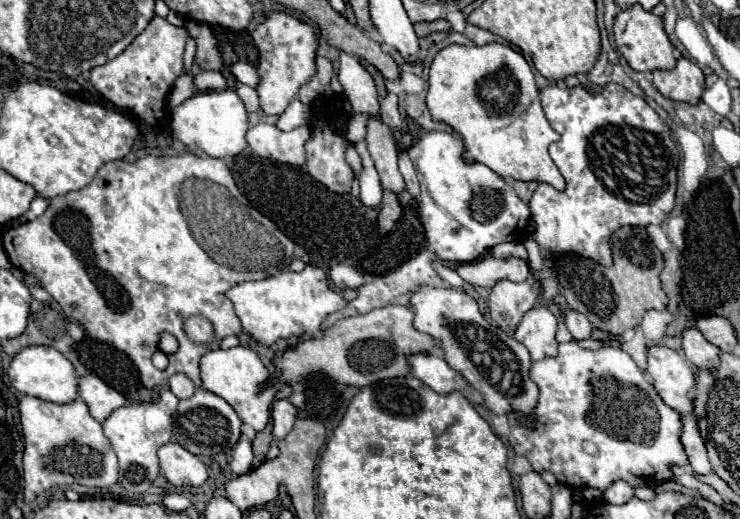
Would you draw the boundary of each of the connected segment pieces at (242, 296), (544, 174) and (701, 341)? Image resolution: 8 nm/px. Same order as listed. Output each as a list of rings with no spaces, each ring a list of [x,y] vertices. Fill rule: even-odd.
[[[307,266],[303,272],[281,272],[259,282],[241,282],[225,294],[241,320],[243,332],[261,346],[271,346],[277,338],[299,338],[303,334],[317,334],[327,314],[345,306],[339,290],[329,282],[325,270]]]
[[[497,42],[483,46],[451,44],[441,52],[437,52],[429,70],[427,108],[435,122],[445,122],[461,136],[465,144],[467,164],[475,164],[475,162],[485,164],[505,180],[511,178],[521,182],[545,182],[557,188],[559,192],[565,190],[565,180],[547,152],[549,144],[559,140],[559,136],[551,128],[541,108],[539,90],[535,86],[535,76],[529,64],[513,48]],[[503,66],[509,68],[513,78],[519,82],[519,92],[513,110],[503,110],[501,114],[493,114],[477,98],[477,80],[497,72]]]
[[[697,328],[685,330],[685,332],[681,334],[681,338],[683,338],[685,358],[687,358],[695,368],[705,368],[705,370],[709,370],[709,372],[713,372],[713,368],[717,368],[721,350],[719,350],[717,346],[709,344]]]

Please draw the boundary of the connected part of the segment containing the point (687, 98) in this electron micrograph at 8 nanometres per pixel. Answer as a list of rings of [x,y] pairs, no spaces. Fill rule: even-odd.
[[[679,58],[673,70],[655,70],[653,84],[665,98],[697,104],[705,90],[705,76],[697,64],[687,58]]]

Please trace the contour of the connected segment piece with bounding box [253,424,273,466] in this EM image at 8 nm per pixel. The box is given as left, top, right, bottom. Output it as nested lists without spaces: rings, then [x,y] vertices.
[[[269,424],[269,426],[267,426],[265,430],[261,430],[261,432],[255,436],[255,440],[253,440],[253,454],[255,454],[253,464],[255,464],[255,466],[265,460],[265,454],[267,454],[267,448],[269,448],[271,440],[273,440],[273,436],[271,436],[271,424]]]

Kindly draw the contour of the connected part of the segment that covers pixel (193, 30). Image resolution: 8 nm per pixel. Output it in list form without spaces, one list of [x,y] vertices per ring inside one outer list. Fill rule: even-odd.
[[[185,20],[185,28],[197,44],[195,64],[201,70],[221,70],[221,56],[217,52],[217,40],[211,34],[211,28],[195,20]]]

